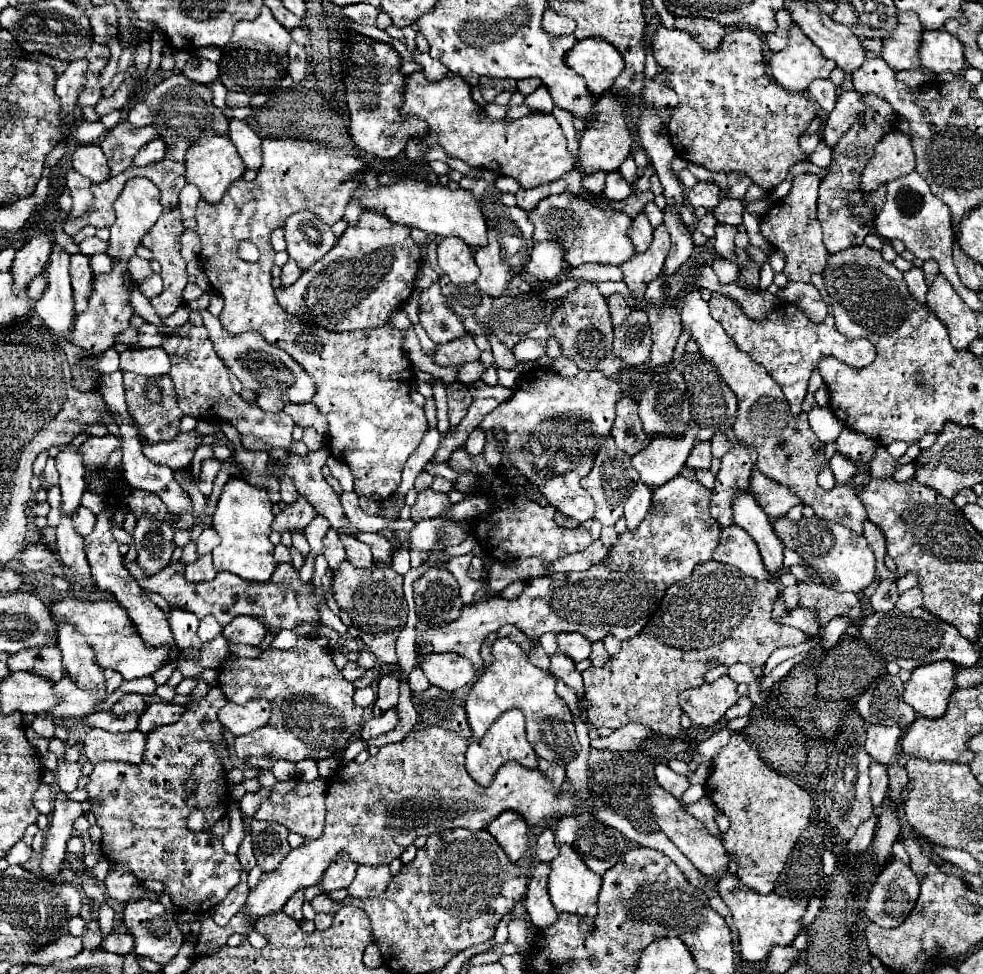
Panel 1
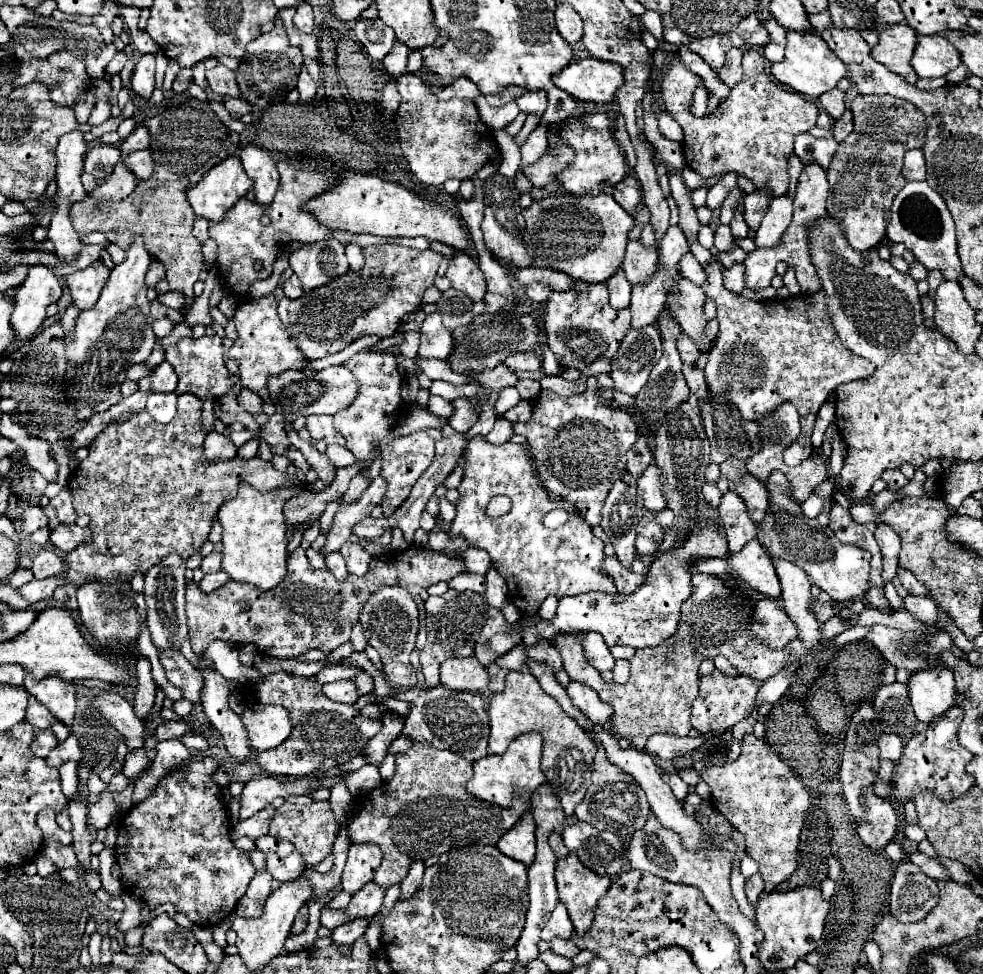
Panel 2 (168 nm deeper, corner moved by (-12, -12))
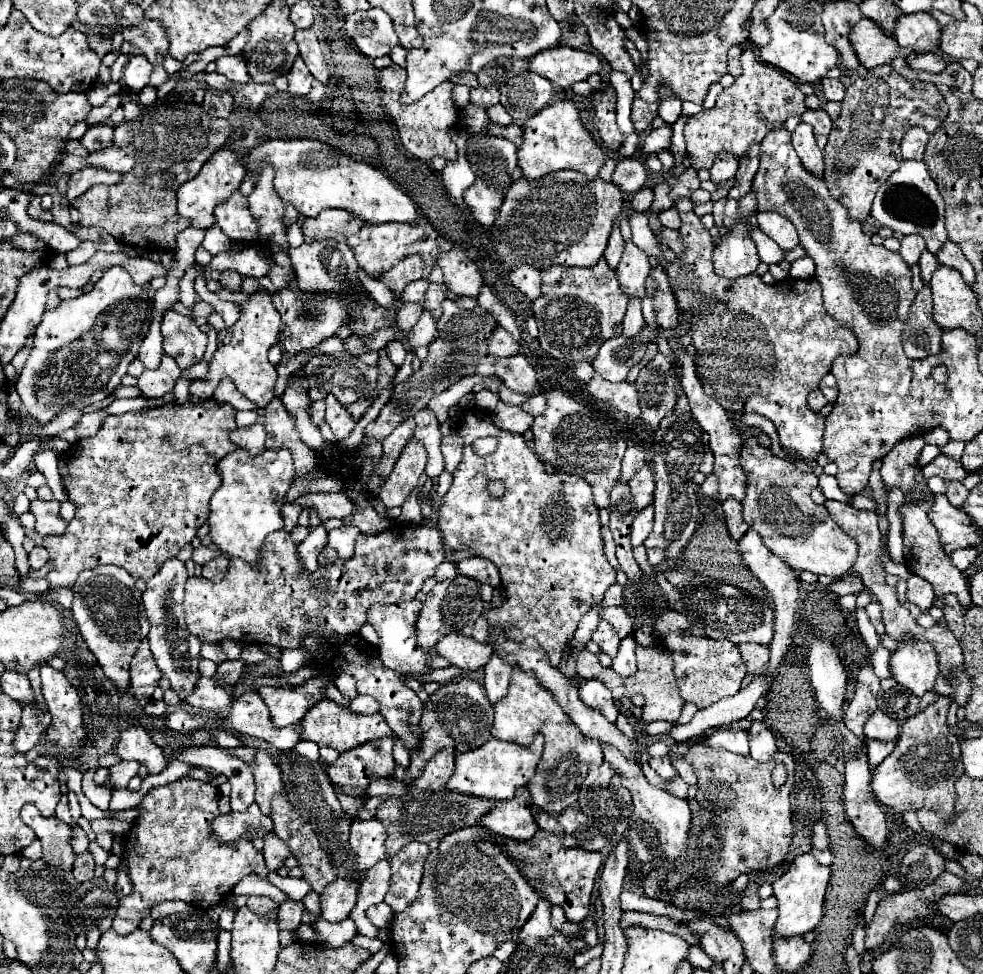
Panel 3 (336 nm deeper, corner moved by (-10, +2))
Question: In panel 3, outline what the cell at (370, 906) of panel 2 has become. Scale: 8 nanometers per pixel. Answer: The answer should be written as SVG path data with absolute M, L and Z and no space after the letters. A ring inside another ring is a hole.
M338 878L326 892L322 892L322 918L328 922L342 922L350 916L358 898L358 882Z

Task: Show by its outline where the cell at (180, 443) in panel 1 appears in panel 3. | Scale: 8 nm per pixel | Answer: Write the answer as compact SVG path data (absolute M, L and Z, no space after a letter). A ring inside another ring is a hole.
M252 424L250 428L234 428L230 430L230 440L240 448L250 448L250 454L266 450L266 430L262 424Z

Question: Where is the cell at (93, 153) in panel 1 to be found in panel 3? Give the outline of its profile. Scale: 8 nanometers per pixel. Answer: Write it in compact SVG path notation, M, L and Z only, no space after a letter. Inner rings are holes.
M110 124L90 126L90 130L80 138L80 144L92 154L102 152L114 144L114 128Z

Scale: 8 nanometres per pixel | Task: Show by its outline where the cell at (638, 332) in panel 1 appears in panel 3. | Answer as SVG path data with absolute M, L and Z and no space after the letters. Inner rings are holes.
M624 334L614 336L602 344L592 366L606 380L622 382L622 380L626 380L632 366L642 362L642 358L646 356L648 344L650 342L644 342L644 344L640 342L640 334L634 338L628 338Z

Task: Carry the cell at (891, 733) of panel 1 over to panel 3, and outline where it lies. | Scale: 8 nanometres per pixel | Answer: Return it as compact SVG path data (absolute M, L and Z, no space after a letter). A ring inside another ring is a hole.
M880 710L866 722L864 732L870 740L894 740L896 742L900 738L898 722Z

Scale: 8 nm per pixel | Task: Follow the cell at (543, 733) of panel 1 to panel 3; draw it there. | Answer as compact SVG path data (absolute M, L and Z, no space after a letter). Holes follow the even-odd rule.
M514 666L512 670L512 680L510 680L510 692L504 696L500 702L494 704L494 726L492 726L492 736L498 740L506 742L518 742L522 746L530 744L532 736L540 732L546 738L544 744L544 754L542 760L536 768L534 778L528 784L528 790L532 794L534 806L546 812L562 812L568 806L576 804L578 798L578 788L582 786L590 762L602 764L602 748L600 744L594 744L574 728L574 722L554 704L554 698L546 688L542 688L530 672L520 670Z

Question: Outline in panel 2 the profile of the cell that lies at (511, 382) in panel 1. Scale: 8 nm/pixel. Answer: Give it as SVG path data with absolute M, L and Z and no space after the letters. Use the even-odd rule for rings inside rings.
M504 388L504 390L498 392L498 400L496 400L496 404L494 404L494 412L496 412L498 416L502 416L506 410L514 408L518 402L520 402L518 390L516 390L516 388Z

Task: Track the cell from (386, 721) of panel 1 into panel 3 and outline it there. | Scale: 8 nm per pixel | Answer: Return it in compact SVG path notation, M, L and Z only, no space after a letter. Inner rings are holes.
M396 738L396 740L394 740L394 760L396 760L398 764L402 764L404 768L408 768L408 766L410 766L410 756L408 756L406 746L402 744L402 740L400 740L400 738Z

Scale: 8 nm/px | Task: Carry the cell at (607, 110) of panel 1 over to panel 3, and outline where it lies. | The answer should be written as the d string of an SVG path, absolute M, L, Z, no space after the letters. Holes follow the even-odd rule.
M560 100L542 108L536 116L522 124L524 128L524 144L518 150L518 166L522 168L524 176L530 180L538 180L544 174L558 172L558 170L578 170L594 180L608 160L606 150L594 140L592 132L586 128L584 122L584 108L574 100Z

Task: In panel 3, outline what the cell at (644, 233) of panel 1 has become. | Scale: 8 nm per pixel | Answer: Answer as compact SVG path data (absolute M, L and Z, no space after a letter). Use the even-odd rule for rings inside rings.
M630 240L624 246L624 254L622 260L616 268L616 276L620 286L626 290L626 296L638 296L644 298L644 280L650 274L652 266L650 266L650 258L646 256L646 252L642 252L636 244L632 244Z

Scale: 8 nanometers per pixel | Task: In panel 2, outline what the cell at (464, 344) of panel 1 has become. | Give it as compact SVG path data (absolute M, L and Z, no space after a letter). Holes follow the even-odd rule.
M498 364L494 370L486 370L486 372L478 374L476 380L484 388L492 388L492 390L502 390L506 386L518 384L518 376L512 370L508 370L508 366L504 366L504 364Z

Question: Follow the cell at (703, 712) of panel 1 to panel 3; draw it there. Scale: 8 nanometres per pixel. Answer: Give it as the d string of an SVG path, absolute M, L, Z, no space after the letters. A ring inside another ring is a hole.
M666 608L658 620L654 620L656 632L662 636L664 644L672 650L674 658L674 672L680 688L680 696L684 702L692 702L698 708L708 708L710 704L718 702L720 698L734 696L742 680L746 676L746 666L744 660L740 658L738 646L728 642L728 640L710 640L710 638L696 638L696 636L682 636L682 630L688 630L686 626L686 616L680 612L674 612Z

